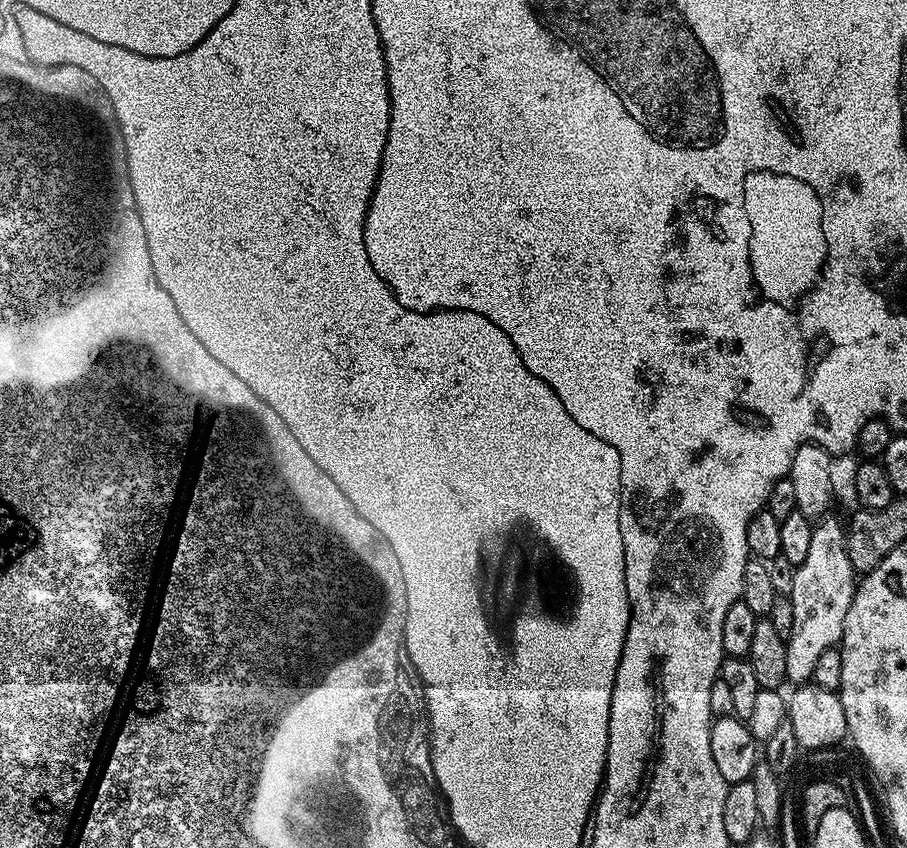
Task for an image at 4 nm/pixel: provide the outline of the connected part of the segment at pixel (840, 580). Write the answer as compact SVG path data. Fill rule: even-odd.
M829 514L815 521L810 538L810 551L806 554L806 562L796 565L794 586L790 597L794 610L794 626L792 633L786 638L786 674L793 685L809 683L819 656L824 651L839 645L846 626L846 610L850 610L850 602L852 595L856 593L857 583L858 573L848 557L846 528L842 520L840 524L835 514Z

